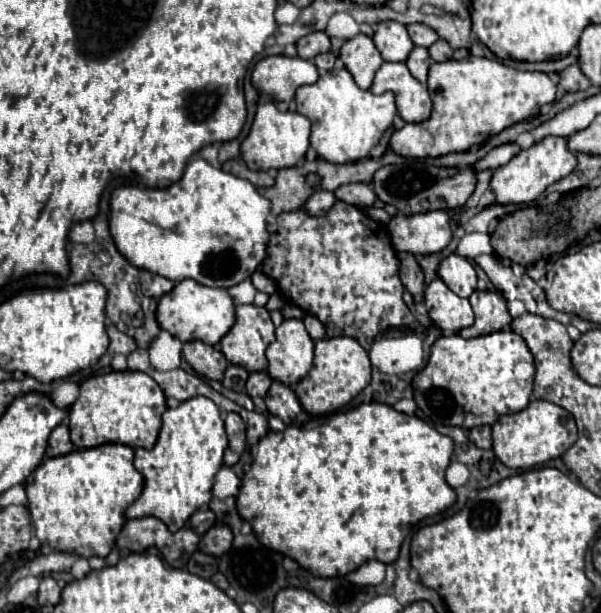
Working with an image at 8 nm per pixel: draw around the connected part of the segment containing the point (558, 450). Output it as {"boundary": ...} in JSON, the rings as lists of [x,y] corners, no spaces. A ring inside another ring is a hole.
{"boundary":[[[535,399],[527,409],[503,415],[493,425],[493,451],[511,469],[529,469],[549,459],[561,457],[577,441],[577,427],[573,415],[563,407]]]}

